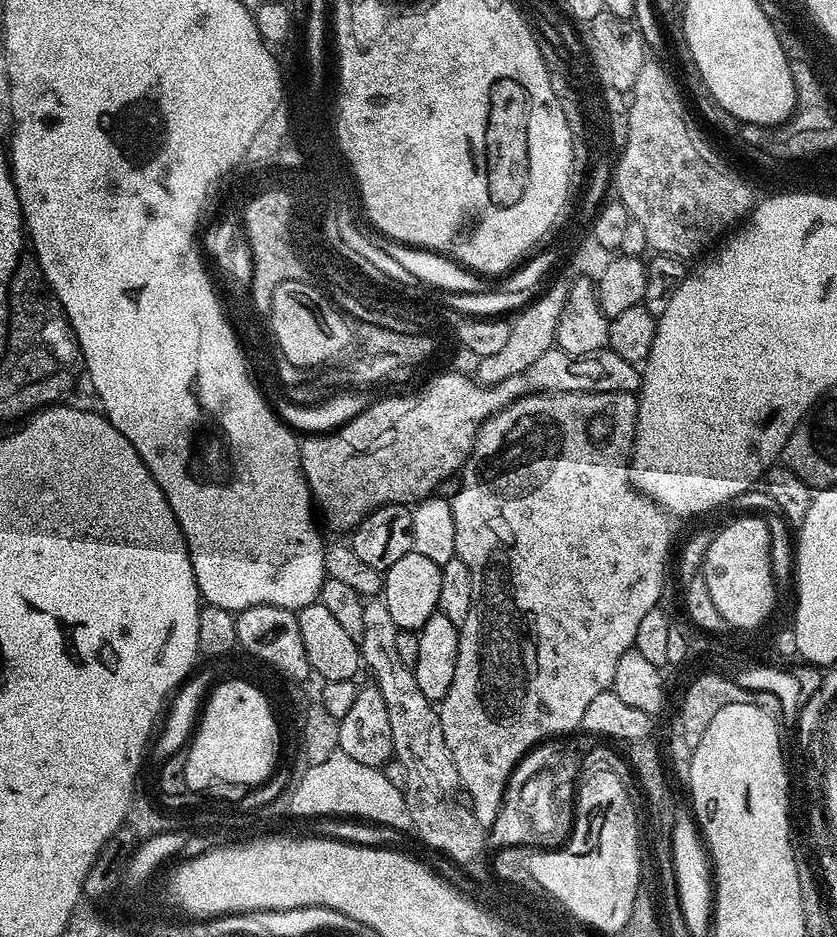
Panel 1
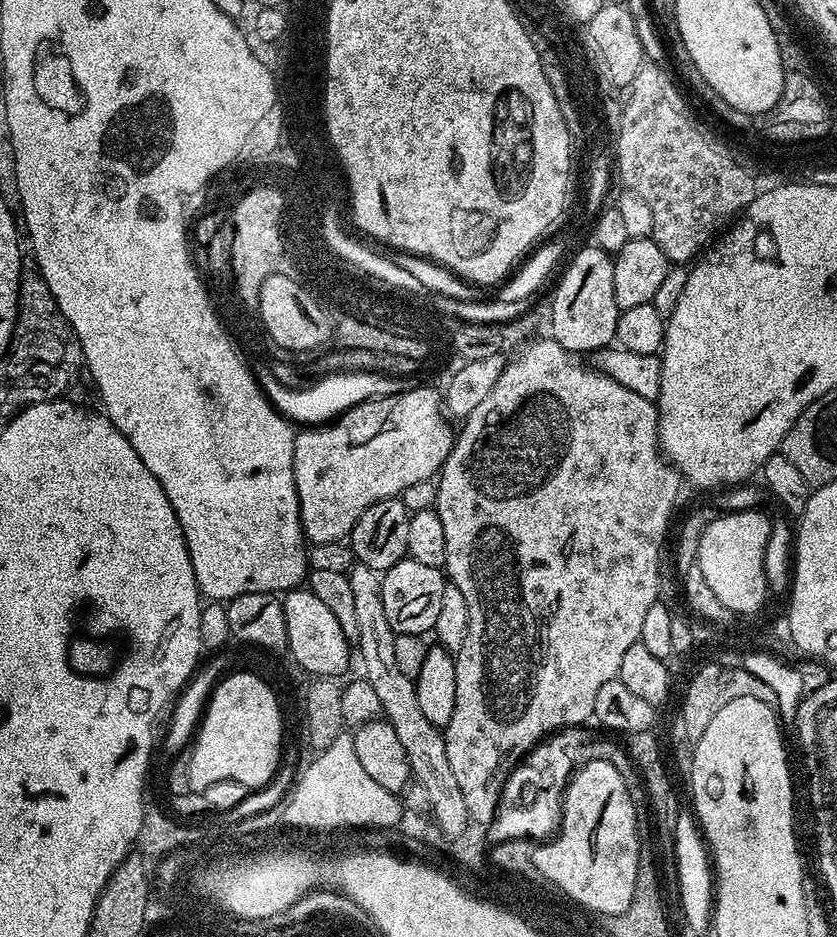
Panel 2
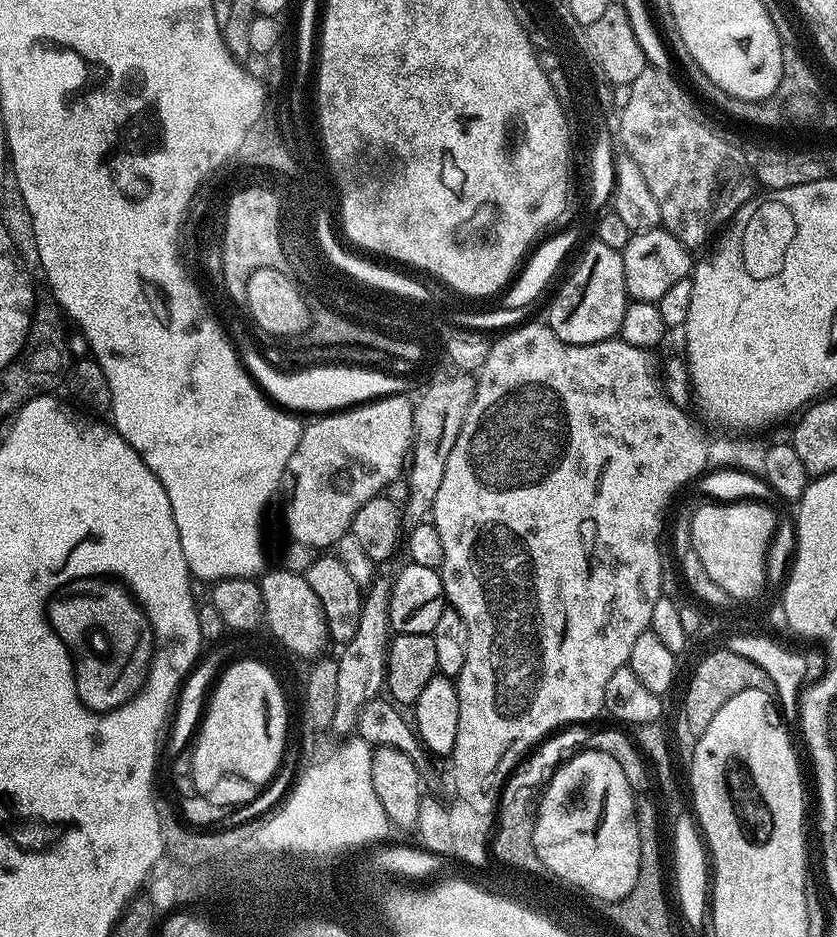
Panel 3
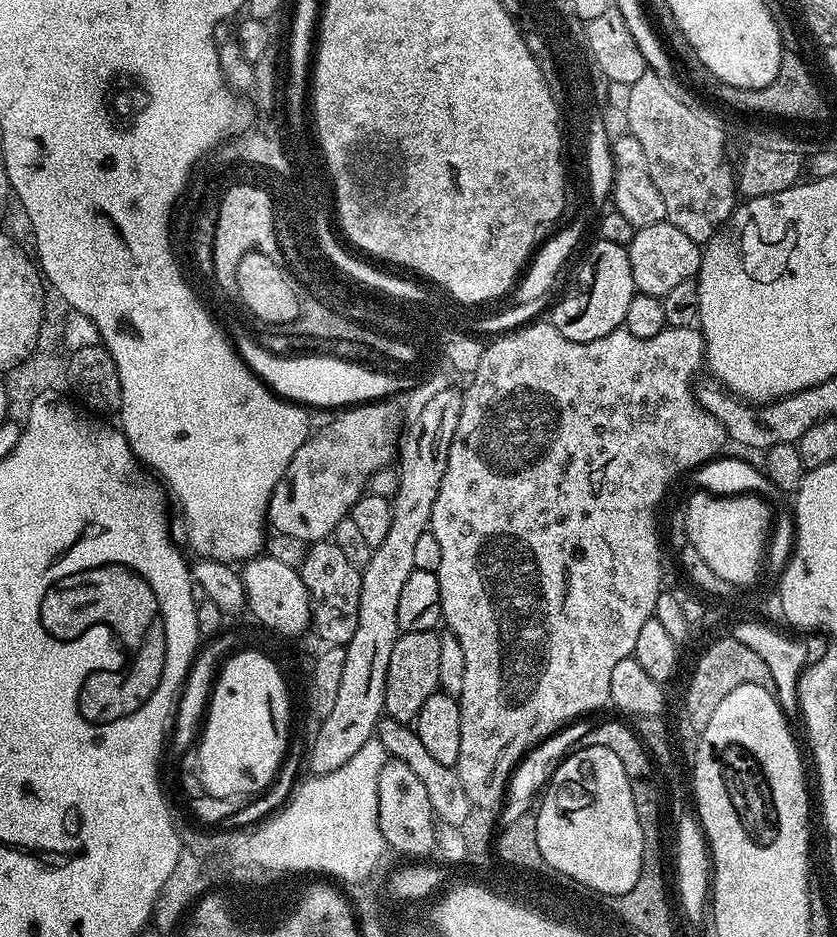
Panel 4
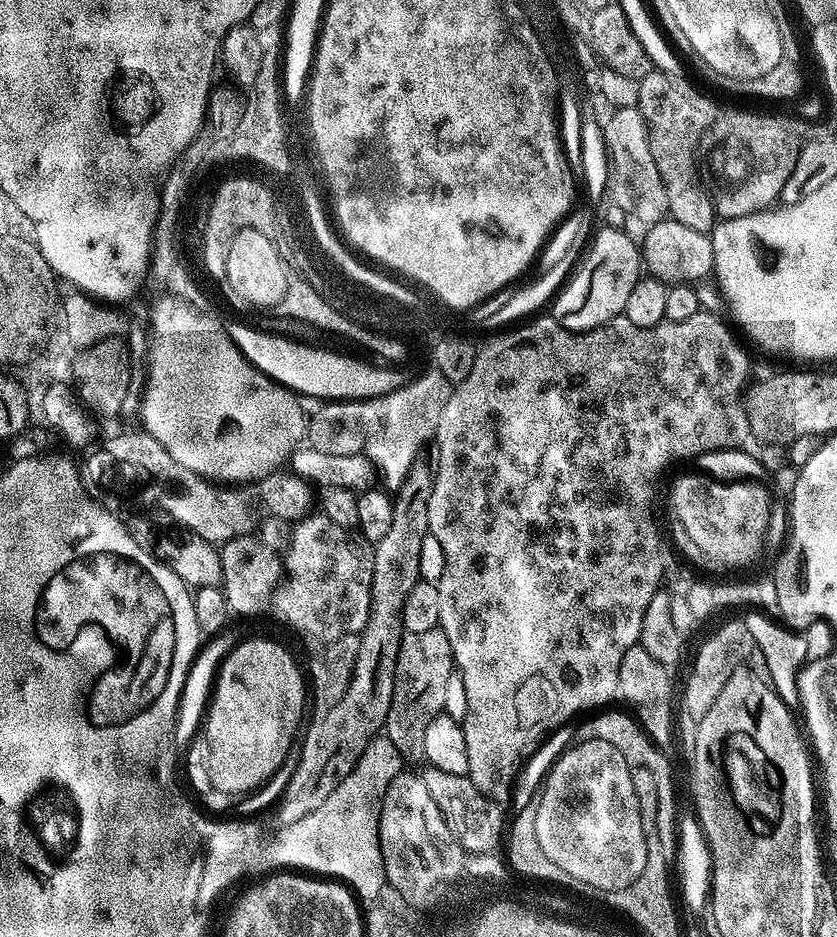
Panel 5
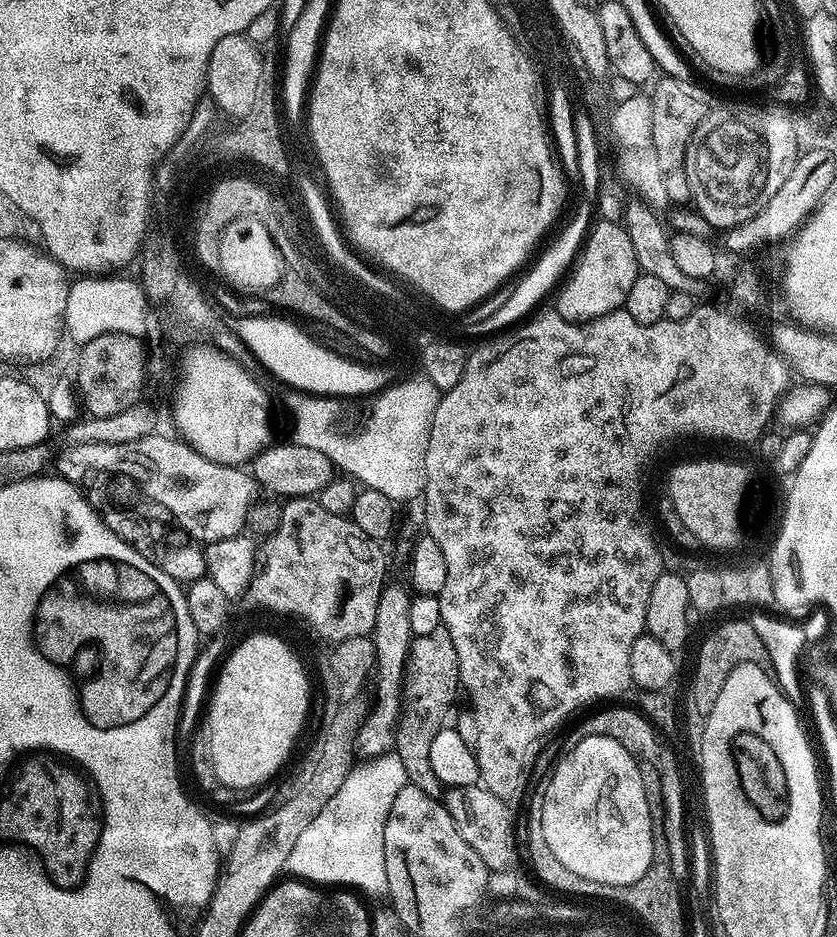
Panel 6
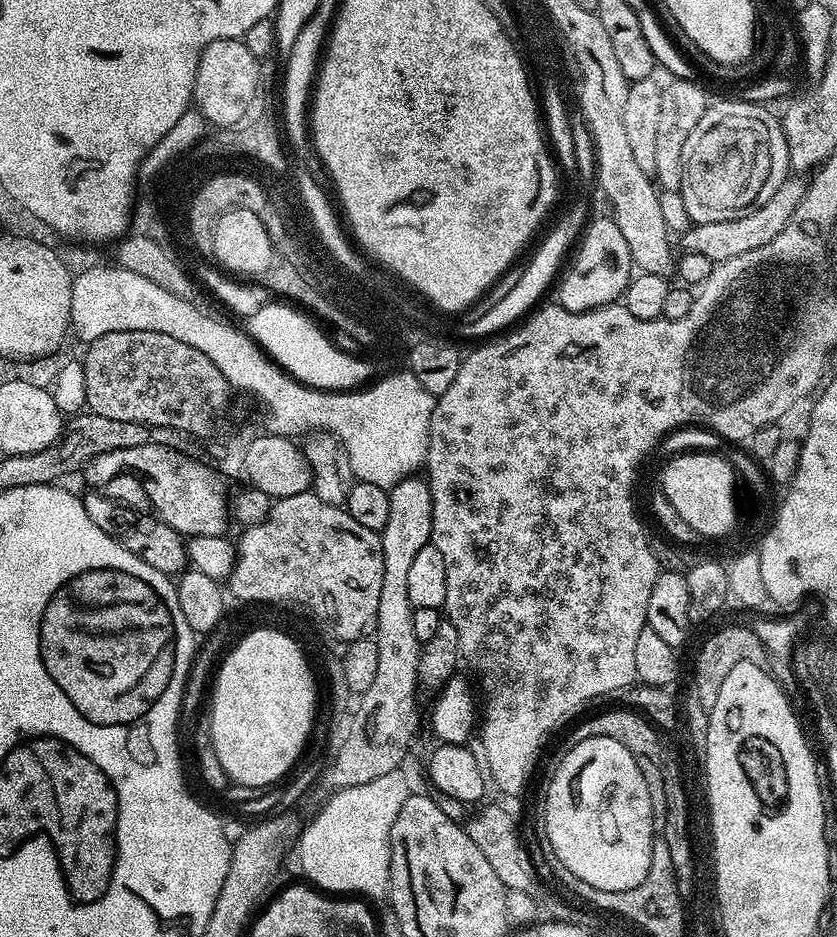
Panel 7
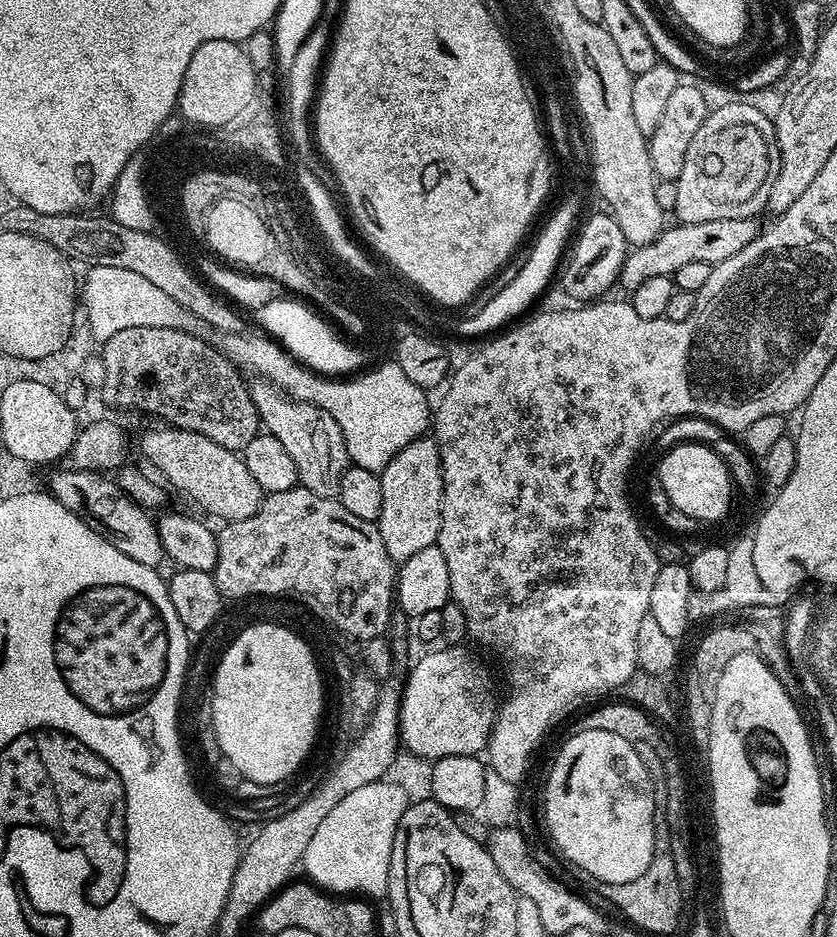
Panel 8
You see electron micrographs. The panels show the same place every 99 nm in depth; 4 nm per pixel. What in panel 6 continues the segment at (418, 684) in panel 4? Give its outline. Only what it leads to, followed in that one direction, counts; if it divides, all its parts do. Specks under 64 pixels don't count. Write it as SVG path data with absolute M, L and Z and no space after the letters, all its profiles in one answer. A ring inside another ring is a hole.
M442 626L430 634L413 636L404 663L404 684L400 687L400 717L396 722L394 751L402 758L408 783L434 797L441 795L442 785L430 767L430 742L434 742L434 734L445 727L447 720L444 719L456 700L456 691L459 693L461 688L458 650L454 650L450 630Z

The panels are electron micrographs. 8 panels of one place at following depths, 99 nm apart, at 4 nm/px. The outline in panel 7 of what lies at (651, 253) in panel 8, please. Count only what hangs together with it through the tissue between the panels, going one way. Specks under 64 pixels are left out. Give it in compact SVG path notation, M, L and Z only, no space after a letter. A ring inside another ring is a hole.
M795 178L784 180L774 193L774 198L770 198L766 206L758 206L758 210L754 210L749 216L730 222L692 224L679 237L679 247L681 244L681 249L690 254L706 254L706 258L710 258L713 265L726 262L730 258L738 258L738 254L746 254L746 250L758 250L758 246L766 246L770 238L778 238L778 234L784 232L786 222L790 222L794 210L798 210L798 202L802 202L807 189L808 184L805 181Z

